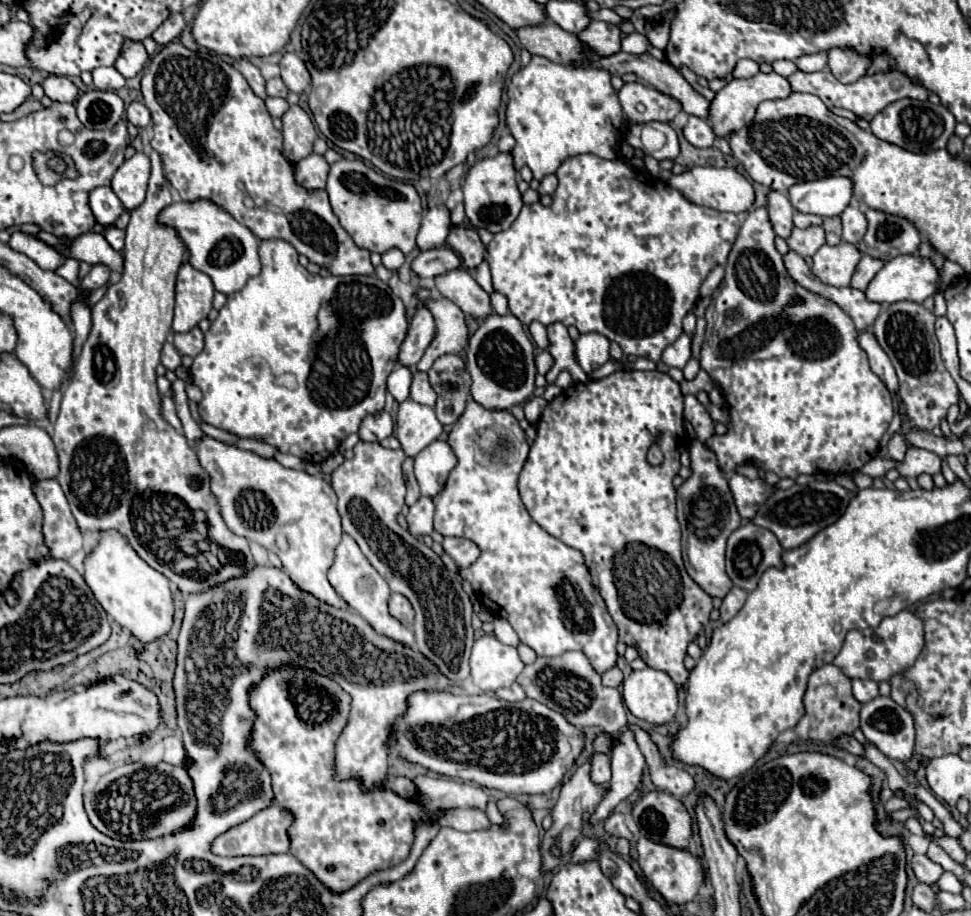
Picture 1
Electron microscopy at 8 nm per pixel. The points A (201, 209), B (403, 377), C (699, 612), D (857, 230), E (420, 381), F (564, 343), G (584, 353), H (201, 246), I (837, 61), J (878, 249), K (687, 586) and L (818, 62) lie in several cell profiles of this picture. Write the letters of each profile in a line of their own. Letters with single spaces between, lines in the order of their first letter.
A H
B
C K
D
E
F
G
I
J
L

